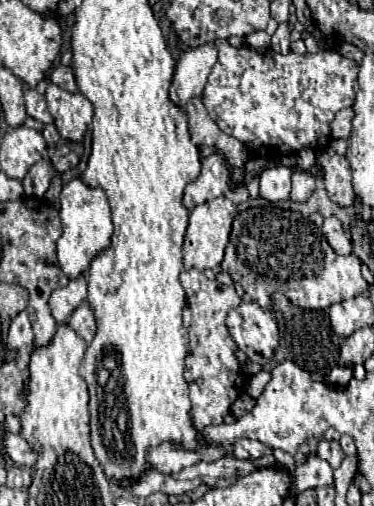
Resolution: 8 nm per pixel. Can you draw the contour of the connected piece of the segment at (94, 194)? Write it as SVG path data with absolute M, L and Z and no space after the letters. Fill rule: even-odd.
M79 177L63 185L59 199L61 199L59 215L61 215L61 225L63 225L63 235L57 241L59 265L61 265L61 271L69 279L77 279L83 271L89 269L91 261L111 245L111 235L113 235L111 211L109 211L105 193L101 189L87 187Z

